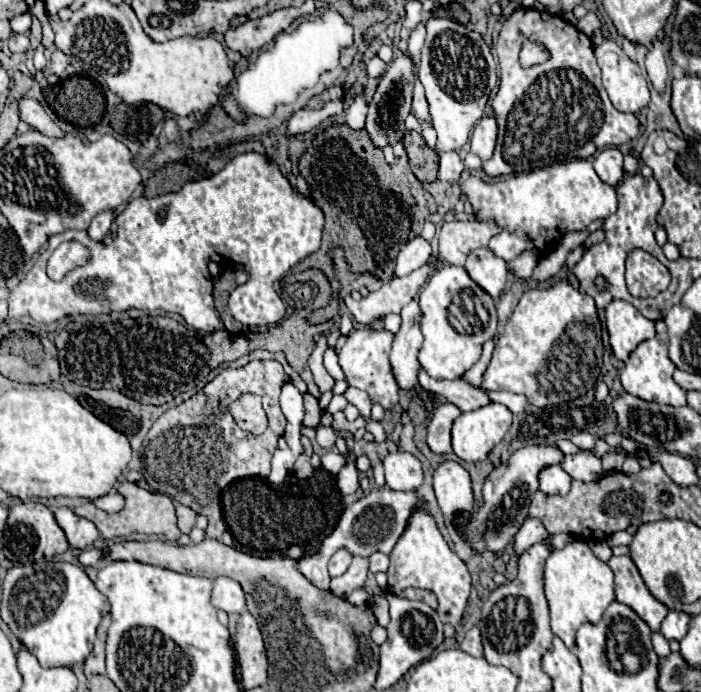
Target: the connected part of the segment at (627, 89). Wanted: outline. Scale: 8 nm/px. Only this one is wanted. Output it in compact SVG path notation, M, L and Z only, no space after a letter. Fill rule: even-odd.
M604 40L596 46L596 60L602 70L602 86L616 110L636 114L648 106L648 82L642 76L640 66L632 62L616 42Z

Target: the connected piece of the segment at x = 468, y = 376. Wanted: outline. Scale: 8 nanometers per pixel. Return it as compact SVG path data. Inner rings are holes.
M490 340L490 342L486 342L486 346L484 346L484 350L482 350L482 356L480 356L480 360L462 376L464 380L468 380L470 384L474 384L474 386L480 386L482 384L482 376L484 376L484 372L486 372L486 368L488 368L488 364L490 364L490 356L492 356L492 350L494 350L494 340Z

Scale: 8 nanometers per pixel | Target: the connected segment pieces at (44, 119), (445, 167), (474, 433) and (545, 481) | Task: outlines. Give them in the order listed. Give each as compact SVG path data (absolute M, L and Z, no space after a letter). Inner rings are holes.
M22 98L20 100L20 118L28 122L32 128L36 128L42 134L48 136L64 136L64 132L50 120L50 116L44 112L42 104L32 98Z
M444 152L440 156L440 172L438 172L438 180L448 180L454 182L460 178L464 170L464 162L456 152Z
M490 402L474 412L462 412L452 426L452 448L458 458L478 462L504 438L512 424L512 412L498 402Z
M558 464L542 468L538 474L538 484L540 490L546 494L560 494L564 496L570 490L570 476L566 476L566 472L562 472L562 468Z

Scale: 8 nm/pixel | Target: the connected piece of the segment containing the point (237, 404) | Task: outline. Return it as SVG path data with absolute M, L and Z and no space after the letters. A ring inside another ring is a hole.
M246 392L240 398L236 398L230 404L230 414L242 430L246 430L254 436L262 434L268 428L266 412L262 408L260 396L256 396L256 394Z

